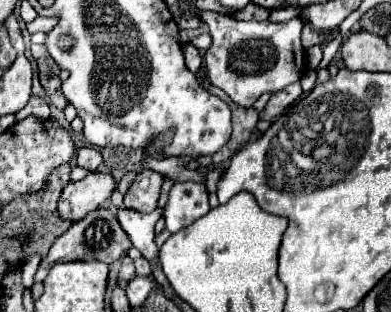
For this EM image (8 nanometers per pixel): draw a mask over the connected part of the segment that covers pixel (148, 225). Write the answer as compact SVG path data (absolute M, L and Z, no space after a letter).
M164 207L157 208L152 213L138 213L132 209L118 209L118 221L132 245L142 253L142 257L150 263L158 263L158 247L154 243L154 223L164 214Z

